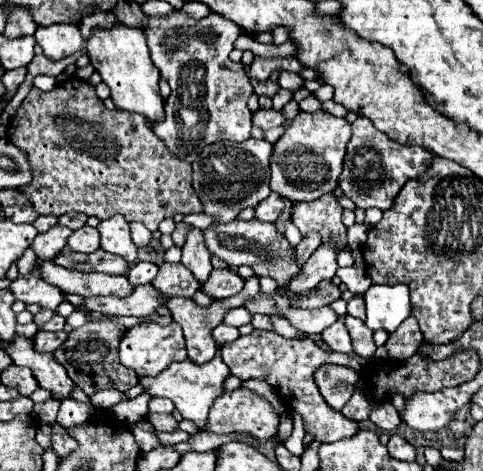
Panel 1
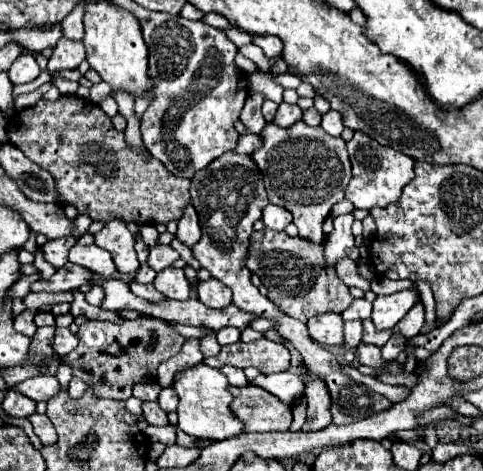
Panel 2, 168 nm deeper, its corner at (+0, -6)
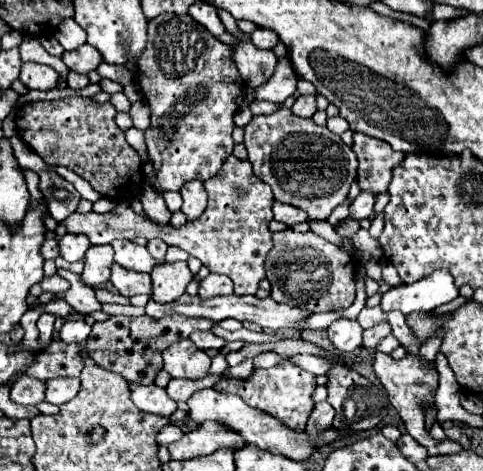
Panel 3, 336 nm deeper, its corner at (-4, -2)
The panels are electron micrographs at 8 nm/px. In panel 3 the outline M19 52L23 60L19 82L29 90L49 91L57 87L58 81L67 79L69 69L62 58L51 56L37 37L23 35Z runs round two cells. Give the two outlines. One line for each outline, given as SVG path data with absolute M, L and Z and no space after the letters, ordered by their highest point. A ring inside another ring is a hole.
M23 35L21 43L19 44L19 52L23 62L37 62L52 67L54 71L57 71L60 79L67 79L69 69L62 62L62 58L51 56L42 47L37 37Z
M23 62L19 72L19 82L29 90L52 90L61 81L52 67L37 62Z

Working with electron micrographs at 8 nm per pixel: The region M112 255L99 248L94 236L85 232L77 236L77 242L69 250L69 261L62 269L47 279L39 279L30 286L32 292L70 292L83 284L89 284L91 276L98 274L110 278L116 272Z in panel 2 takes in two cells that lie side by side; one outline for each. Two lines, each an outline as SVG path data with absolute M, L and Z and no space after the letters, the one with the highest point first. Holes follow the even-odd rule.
M89 232L77 236L76 244L69 250L69 262L106 279L117 271L112 255L108 250L99 248L94 236Z
M73 262L65 264L62 269L56 269L56 273L47 279L39 279L30 286L32 292L70 292L77 290L83 284L89 284L93 272L85 268L77 267Z

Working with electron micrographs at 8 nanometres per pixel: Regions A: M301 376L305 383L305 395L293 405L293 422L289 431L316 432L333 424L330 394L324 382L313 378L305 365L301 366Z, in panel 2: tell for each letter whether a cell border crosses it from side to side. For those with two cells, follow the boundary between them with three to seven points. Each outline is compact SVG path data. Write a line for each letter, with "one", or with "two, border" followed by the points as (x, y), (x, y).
A: two, border (305, 395), (306, 415), (301, 428)

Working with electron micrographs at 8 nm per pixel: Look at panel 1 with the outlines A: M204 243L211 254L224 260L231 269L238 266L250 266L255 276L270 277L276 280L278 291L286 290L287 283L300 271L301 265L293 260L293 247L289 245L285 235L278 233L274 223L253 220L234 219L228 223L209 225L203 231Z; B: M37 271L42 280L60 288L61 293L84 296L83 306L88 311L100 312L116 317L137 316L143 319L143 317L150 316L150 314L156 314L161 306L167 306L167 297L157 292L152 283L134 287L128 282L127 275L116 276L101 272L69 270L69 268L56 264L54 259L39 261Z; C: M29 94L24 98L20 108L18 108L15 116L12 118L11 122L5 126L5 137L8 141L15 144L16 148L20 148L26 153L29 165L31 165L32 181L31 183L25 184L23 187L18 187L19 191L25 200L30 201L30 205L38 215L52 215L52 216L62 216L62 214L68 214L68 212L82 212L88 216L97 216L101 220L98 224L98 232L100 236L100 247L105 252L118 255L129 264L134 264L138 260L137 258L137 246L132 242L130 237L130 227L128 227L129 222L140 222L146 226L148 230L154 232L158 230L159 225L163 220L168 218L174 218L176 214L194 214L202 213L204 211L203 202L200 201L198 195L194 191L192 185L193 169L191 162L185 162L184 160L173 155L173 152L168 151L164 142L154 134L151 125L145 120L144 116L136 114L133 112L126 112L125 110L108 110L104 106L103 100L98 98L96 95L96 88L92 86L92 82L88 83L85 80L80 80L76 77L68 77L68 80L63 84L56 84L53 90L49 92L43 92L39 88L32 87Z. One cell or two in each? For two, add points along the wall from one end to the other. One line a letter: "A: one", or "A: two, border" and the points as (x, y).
A: one
B: two, border (135, 287), (128, 295), (122, 297), (114, 294), (85, 297)
C: two, border (101, 221), (111, 215), (120, 214), (128, 223)

